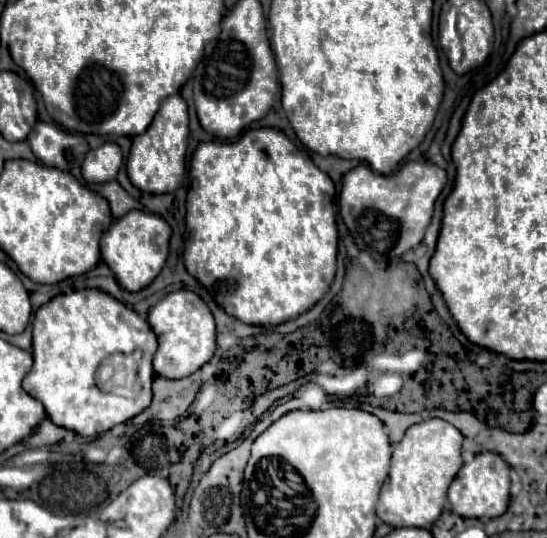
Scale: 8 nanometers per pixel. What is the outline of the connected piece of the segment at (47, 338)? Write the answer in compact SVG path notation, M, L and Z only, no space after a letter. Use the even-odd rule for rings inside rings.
M83 288L69 294L59 294L41 306L33 318L33 368L23 378L23 388L33 398L37 398L49 416L49 420L61 428L69 428L81 436L97 436L101 432L111 430L113 426L131 420L139 412L143 412L152 401L153 356L157 350L157 338L146 319L142 318L133 308L121 304L111 294L99 288ZM117 338L141 338L143 358L139 362L139 380L141 380L141 394L137 400L117 398L113 394L105 394L95 386L95 370L97 366L111 354L115 354L115 340Z

